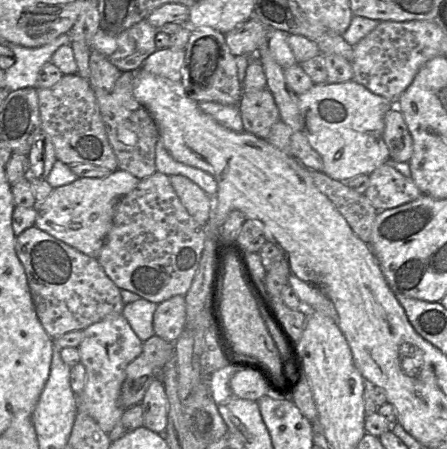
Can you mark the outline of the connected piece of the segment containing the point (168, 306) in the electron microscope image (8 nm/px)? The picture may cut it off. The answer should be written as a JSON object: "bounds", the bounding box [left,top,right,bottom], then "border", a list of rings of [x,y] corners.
{"bounds":[153,295,186,343],"border":[[[176,295],[157,305],[153,316],[154,335],[174,343],[186,325],[185,296]]]}

